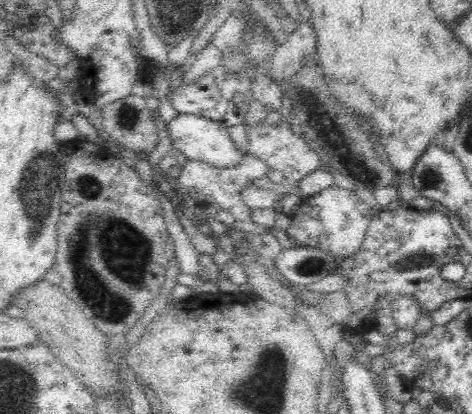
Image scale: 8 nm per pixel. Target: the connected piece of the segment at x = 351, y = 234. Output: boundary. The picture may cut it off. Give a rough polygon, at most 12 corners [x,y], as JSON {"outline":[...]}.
{"outline":[[333,184],[299,203],[285,233],[338,258],[359,251],[373,215]]}

